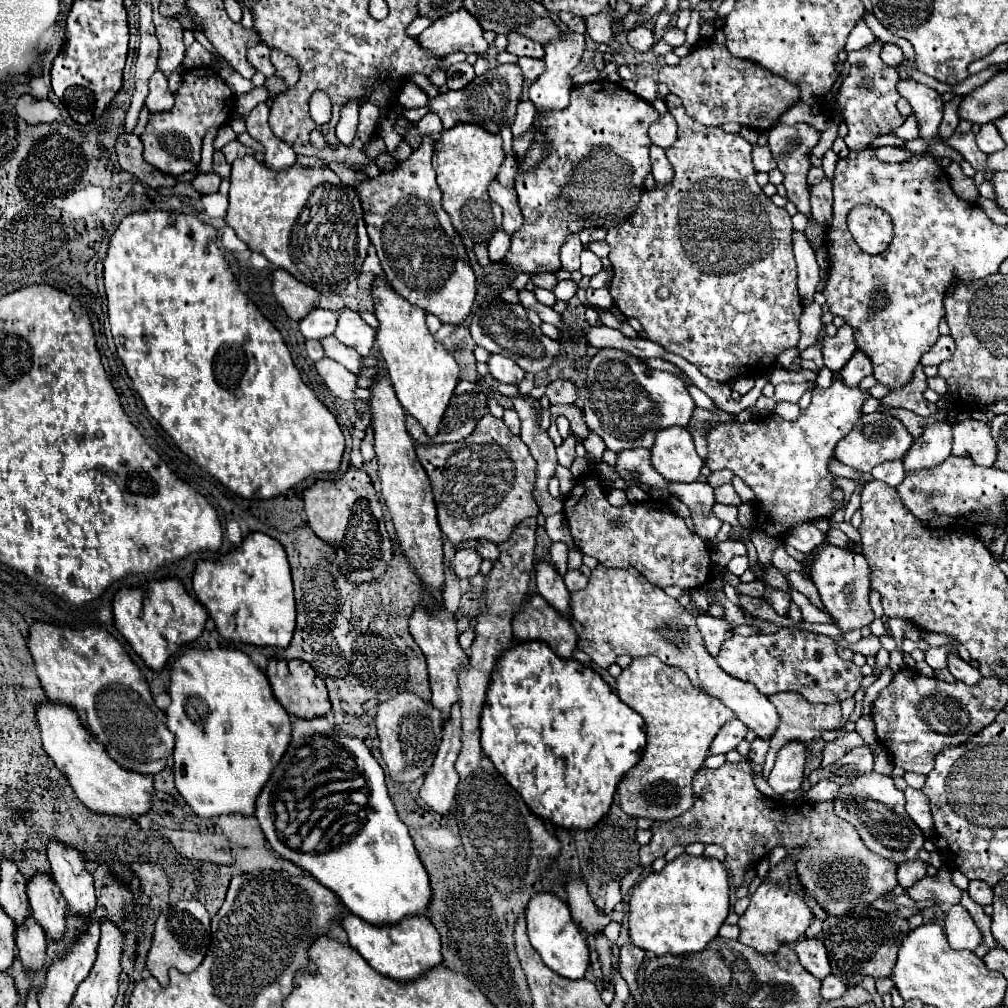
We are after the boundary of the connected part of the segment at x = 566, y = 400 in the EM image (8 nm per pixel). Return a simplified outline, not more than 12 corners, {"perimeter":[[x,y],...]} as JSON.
{"perimeter":[[555,380],[547,388],[551,404],[575,404],[577,386]]}

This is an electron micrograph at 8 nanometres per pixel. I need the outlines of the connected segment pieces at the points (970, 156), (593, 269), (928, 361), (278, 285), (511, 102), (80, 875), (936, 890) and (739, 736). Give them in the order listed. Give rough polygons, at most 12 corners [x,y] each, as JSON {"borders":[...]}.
{"borders":[[[953,134],[941,140],[957,150],[975,170],[985,170],[987,154],[975,134]],[[591,250],[581,252],[581,274],[591,278],[603,270]],[[939,336],[935,346],[921,358],[923,366],[951,358],[955,342]],[[285,270],[273,274],[279,304],[297,322],[319,306],[317,290]],[[499,64],[467,88],[435,96],[443,128],[511,126],[521,100],[517,64]],[[51,840],[51,876],[75,914],[95,910],[81,852]],[[951,868],[937,878],[917,880],[905,890],[915,902],[935,900],[947,912],[959,904],[961,890],[951,884]],[[737,718],[715,736],[709,754],[727,754],[745,738],[749,728]]]}

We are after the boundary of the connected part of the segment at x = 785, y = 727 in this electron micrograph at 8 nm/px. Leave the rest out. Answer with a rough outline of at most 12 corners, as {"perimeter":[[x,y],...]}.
{"perimeter":[[801,694],[769,696],[779,726],[763,765],[768,776],[777,750],[843,724],[839,704],[811,704]]}

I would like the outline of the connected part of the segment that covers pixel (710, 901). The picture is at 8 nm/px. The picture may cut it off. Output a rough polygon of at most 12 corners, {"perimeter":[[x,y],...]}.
{"perimeter":[[683,854],[629,898],[655,956],[701,952],[729,914],[727,870]]}

